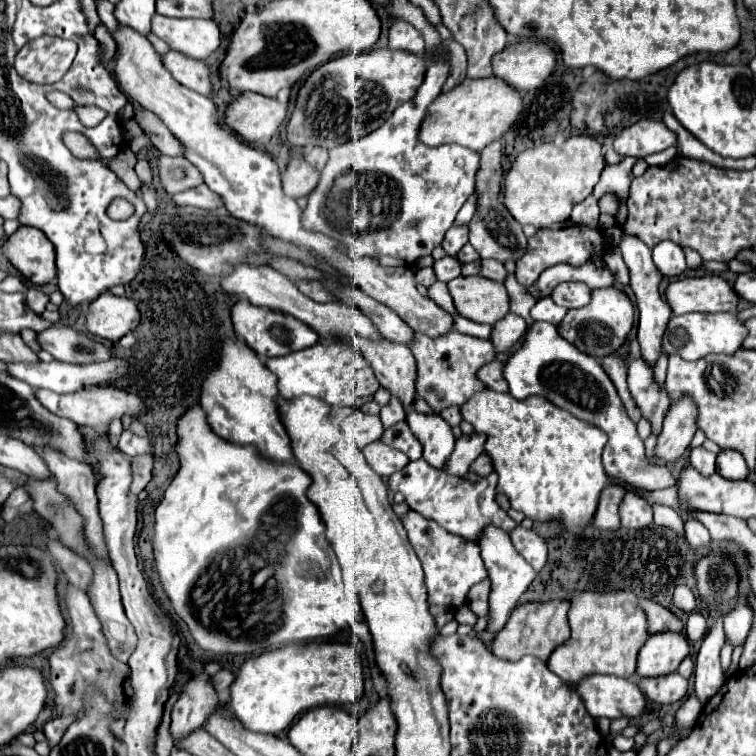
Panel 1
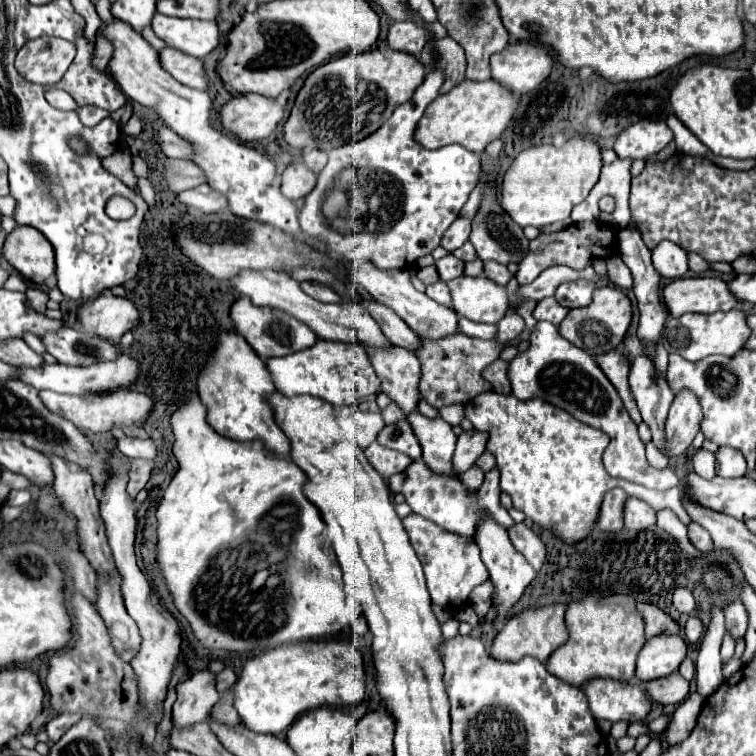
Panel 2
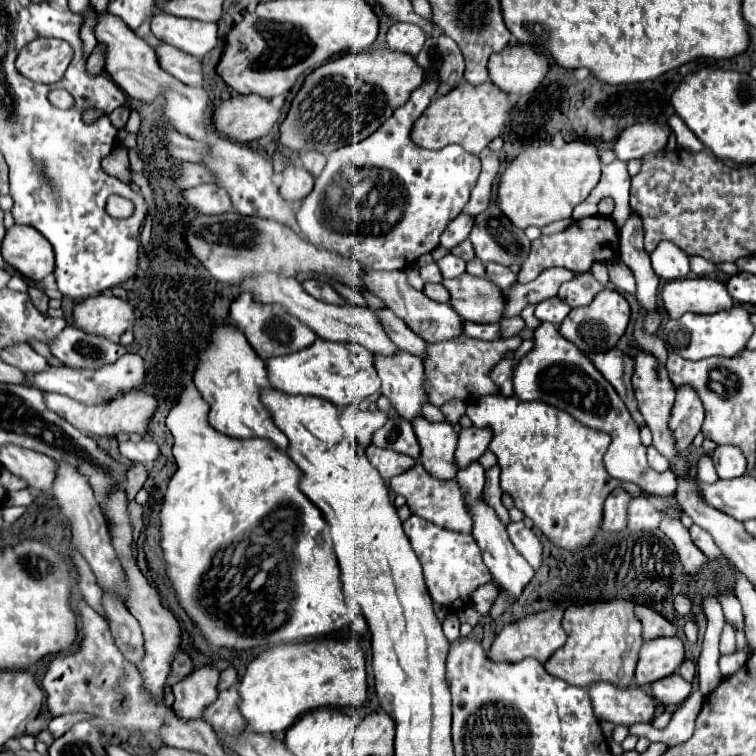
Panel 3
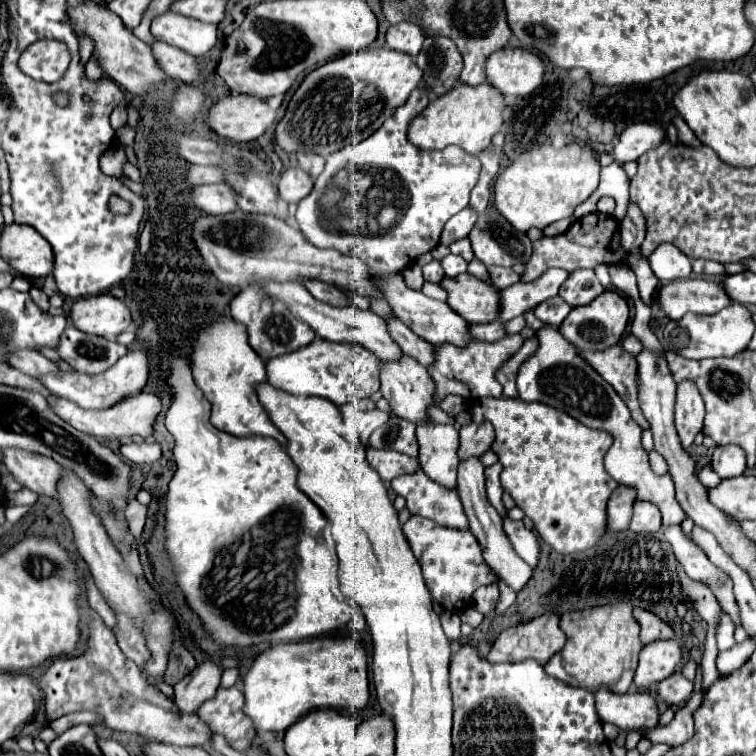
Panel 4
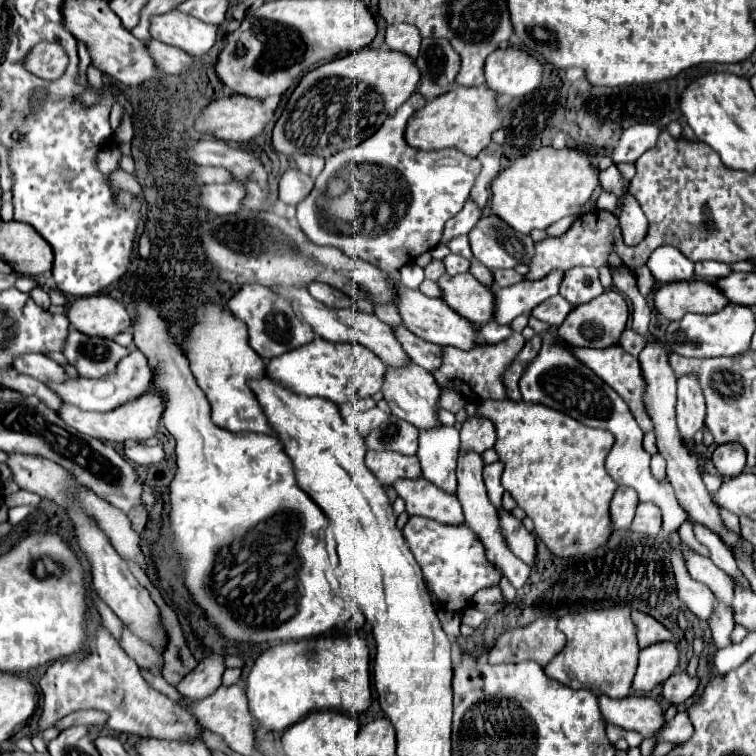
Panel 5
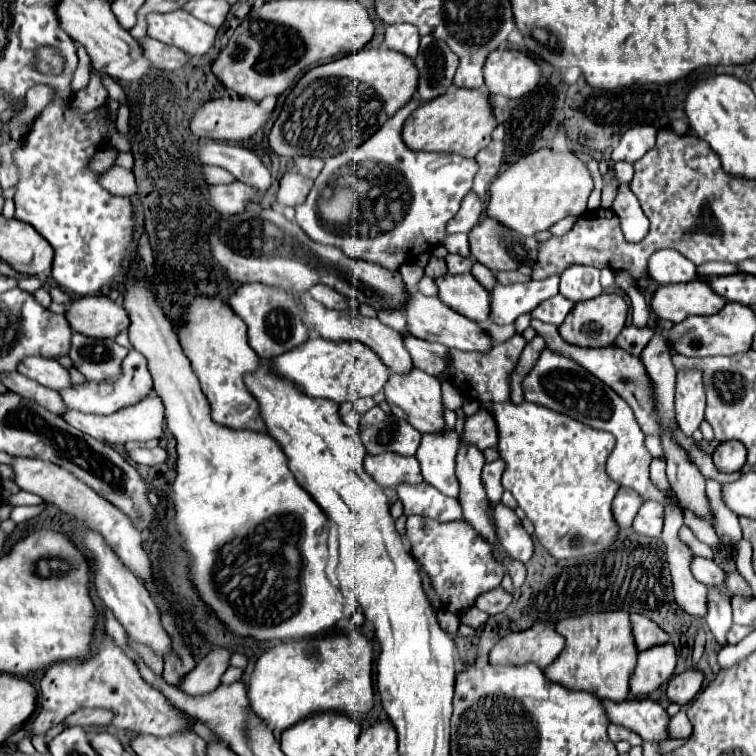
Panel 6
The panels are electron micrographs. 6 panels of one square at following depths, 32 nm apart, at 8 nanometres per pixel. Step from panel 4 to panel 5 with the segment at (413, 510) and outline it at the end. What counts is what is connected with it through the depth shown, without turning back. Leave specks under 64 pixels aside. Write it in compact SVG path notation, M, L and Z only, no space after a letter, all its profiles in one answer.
M422 474L418 478L400 478L394 484L394 490L406 502L406 512L432 518L448 526L464 526L465 518L456 495L448 494L428 482Z

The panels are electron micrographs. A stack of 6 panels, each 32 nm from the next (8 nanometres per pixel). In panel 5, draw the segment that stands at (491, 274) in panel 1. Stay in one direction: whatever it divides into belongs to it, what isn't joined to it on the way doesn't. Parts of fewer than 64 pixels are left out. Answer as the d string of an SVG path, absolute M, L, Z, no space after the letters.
M496 268L496 270L490 270L490 272L492 272L492 276L494 276L494 284L496 284L496 286L502 286L502 288L524 280L524 276L518 274L516 270L502 270L502 268Z

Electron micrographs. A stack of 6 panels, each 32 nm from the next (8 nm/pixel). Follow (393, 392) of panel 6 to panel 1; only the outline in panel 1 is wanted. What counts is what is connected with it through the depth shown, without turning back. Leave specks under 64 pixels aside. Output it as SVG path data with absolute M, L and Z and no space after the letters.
M344 338L350 346L358 348L374 370L380 386L396 394L410 410L414 400L414 378L416 378L416 360L408 346L392 342L388 338L370 340L370 338Z

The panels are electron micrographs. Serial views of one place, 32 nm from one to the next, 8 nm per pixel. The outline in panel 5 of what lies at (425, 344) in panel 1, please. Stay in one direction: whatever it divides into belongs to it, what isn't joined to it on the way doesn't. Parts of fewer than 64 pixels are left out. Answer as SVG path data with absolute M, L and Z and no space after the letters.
M514 332L504 342L484 344L484 346L480 344L480 346L474 346L472 350L444 346L442 364L440 364L440 368L432 370L432 376L436 378L440 390L444 390L444 388L454 390L454 392L462 394L466 400L486 400L486 398L500 400L506 396L504 384L500 382L500 374L504 372L504 366L508 366L508 362L512 362L512 358L522 350L522 346L524 346L524 338L518 332Z

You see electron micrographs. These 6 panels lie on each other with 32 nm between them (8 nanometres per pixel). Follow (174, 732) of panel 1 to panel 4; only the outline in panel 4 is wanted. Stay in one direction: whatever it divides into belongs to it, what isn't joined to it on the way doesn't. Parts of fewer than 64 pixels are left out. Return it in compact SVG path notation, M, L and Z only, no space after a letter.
M208 660L200 664L196 670L192 670L186 678L182 678L174 686L174 702L182 714L196 716L198 708L216 696L216 690L220 686L222 668Z

